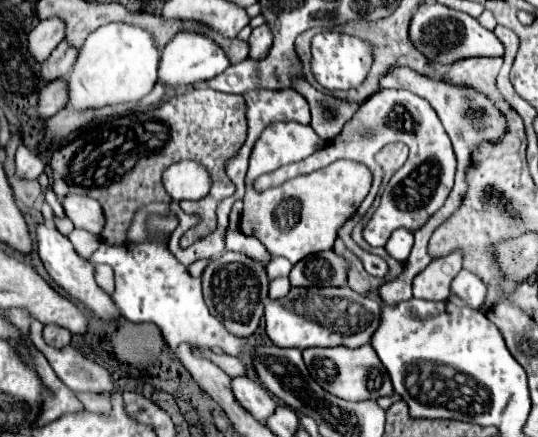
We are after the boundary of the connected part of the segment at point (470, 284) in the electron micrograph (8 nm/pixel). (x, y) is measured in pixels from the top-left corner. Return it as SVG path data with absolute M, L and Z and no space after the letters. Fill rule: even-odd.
M460 270L460 274L452 282L452 292L460 296L470 308L480 308L486 298L488 286L470 270Z

